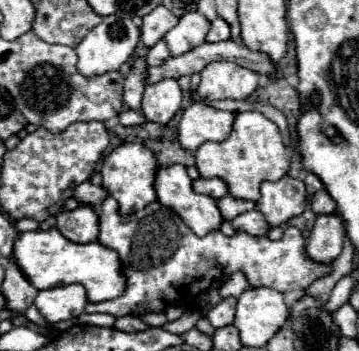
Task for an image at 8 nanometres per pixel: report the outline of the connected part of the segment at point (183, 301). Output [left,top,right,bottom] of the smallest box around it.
[84,195,330,317]

